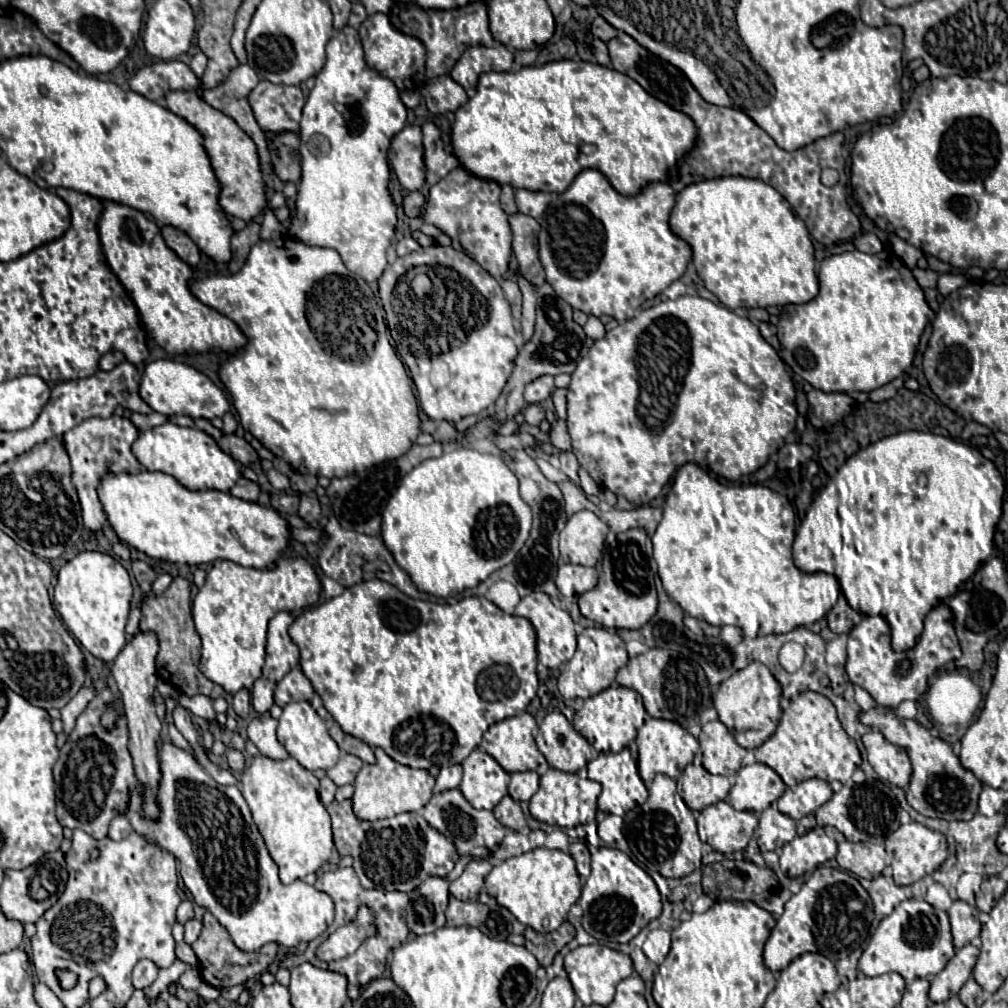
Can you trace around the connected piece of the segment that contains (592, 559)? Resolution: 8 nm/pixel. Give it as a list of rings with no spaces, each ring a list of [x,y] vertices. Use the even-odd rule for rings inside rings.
[[[592,511],[574,513],[560,533],[560,557],[564,563],[594,567],[602,555],[606,531],[606,523]]]

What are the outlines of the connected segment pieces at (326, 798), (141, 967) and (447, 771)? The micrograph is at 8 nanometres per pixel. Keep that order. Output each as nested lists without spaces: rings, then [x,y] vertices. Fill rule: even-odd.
[[[328,777],[320,779],[320,799],[324,805],[330,805],[334,801],[334,793],[336,793],[336,785]]]
[[[142,959],[134,967],[132,985],[134,985],[134,989],[146,989],[146,987],[150,987],[154,983],[156,977],[158,977],[158,967],[152,961]]]
[[[460,765],[444,767],[440,771],[440,775],[436,777],[434,793],[442,793],[442,791],[448,791],[448,789],[456,789],[460,785],[460,779],[462,779],[462,767]]]

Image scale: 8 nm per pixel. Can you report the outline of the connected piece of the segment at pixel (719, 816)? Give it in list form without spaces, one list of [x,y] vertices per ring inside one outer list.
[[[726,801],[706,807],[696,821],[701,841],[724,855],[744,849],[758,827],[758,817],[752,811],[736,811]]]

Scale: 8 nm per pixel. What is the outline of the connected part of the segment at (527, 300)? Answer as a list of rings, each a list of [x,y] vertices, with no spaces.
[[[518,275],[518,285],[520,285],[522,297],[524,297],[522,321],[520,321],[522,323],[522,337],[524,337],[524,343],[528,343],[534,333],[534,323],[536,323],[536,293],[534,293],[534,287],[522,275]]]

